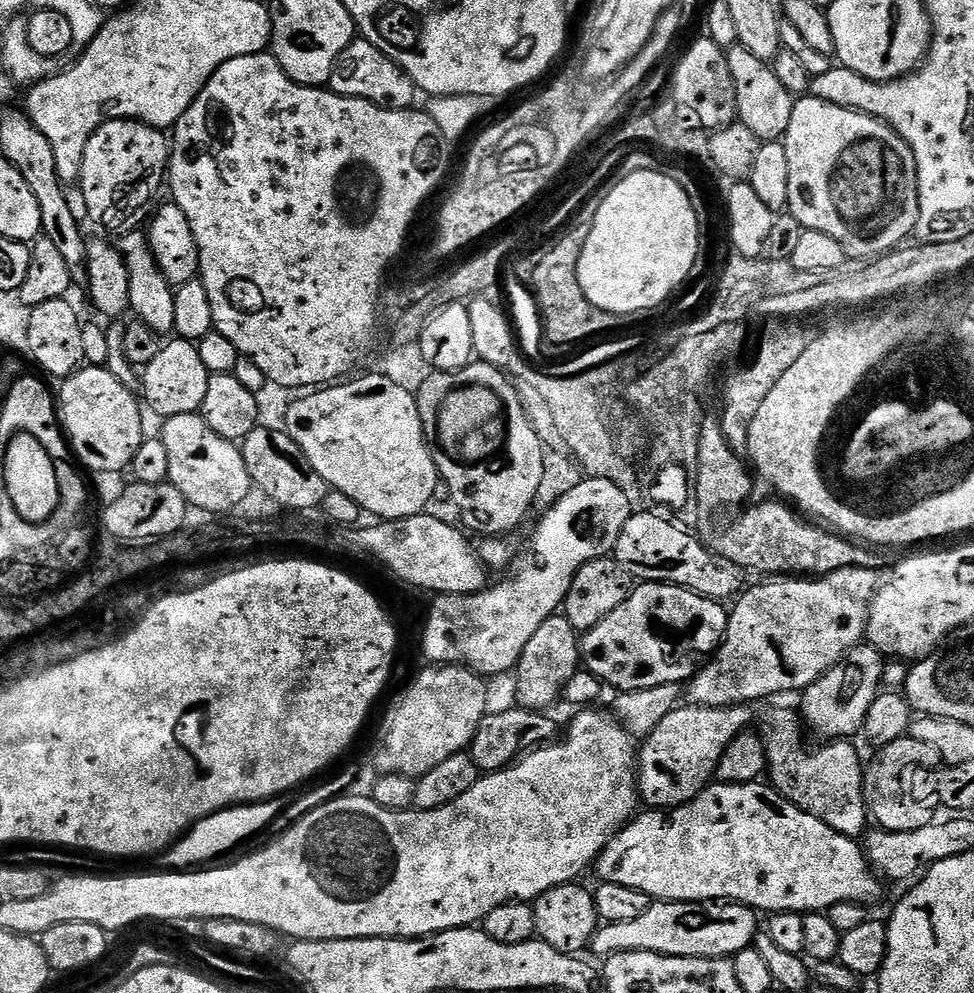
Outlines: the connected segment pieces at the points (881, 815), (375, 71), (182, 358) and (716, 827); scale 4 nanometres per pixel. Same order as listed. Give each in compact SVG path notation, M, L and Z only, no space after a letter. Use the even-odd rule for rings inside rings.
M907 736L879 749L876 756L864 773L865 803L873 821L877 821L883 831L894 833L932 824L941 802L937 784L939 777L930 770L935 771L943 763L941 751L928 742Z
M363 38L353 39L346 50L338 58L338 62L332 71L332 77L328 79L327 87L337 92L340 96L349 96L376 104L380 108L393 108L394 110L408 110L418 97L416 83L407 76L400 67L392 61L378 46L374 46L369 40Z
M172 338L161 347L158 358L142 368L142 400L160 415L160 418L178 414L199 413L206 402L206 388L210 373L202 366L200 349L191 340Z
M713 782L704 791L699 792L688 804L681 804L679 808L668 811L644 810L633 816L626 827L621 830L604 848L604 852L596 859L594 872L605 884L630 886L634 890L642 890L651 896L653 901L667 902L670 904L695 904L697 902L735 902L744 904L747 908L760 914L775 914L777 912L799 912L811 914L813 912L827 913L829 908L842 903L863 904L871 906L883 894L885 885L868 862L865 849L860 848L855 839L835 832L826 822L814 818L809 812L803 812L796 804L791 804L783 794L777 792L775 787L764 782L750 784L722 784Z

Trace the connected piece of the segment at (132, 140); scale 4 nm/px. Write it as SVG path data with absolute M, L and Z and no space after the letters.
M110 120L104 124L86 142L86 154L82 158L82 170L78 188L84 191L84 204L88 207L88 216L104 228L129 227L135 212L140 212L152 200L152 195L165 183L170 159L170 140L161 129L141 124L139 120Z

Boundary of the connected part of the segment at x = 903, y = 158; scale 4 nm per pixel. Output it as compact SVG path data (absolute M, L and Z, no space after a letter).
M805 94L792 105L790 126L785 130L782 143L786 150L786 159L790 162L790 194L788 195L787 211L792 213L802 228L818 231L840 243L848 258L860 260L858 262L871 262L879 257L885 257L894 252L905 243L908 235L916 232L916 223L920 221L920 195L918 194L918 174L912 147L896 133L885 120L879 120L865 112L855 112L853 108L843 108L830 102L822 102L817 96Z

